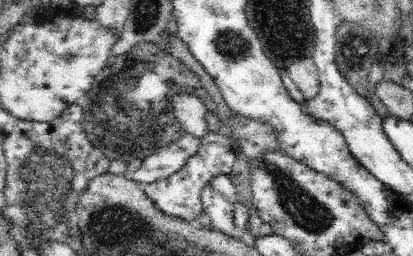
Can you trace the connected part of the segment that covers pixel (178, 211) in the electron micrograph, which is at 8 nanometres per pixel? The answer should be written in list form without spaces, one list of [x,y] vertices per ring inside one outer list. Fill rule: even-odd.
[[[224,131],[207,132],[199,139],[197,152],[190,156],[186,163],[168,178],[159,178],[151,184],[143,185],[145,194],[163,213],[195,223],[197,216],[203,212],[200,196],[203,187],[219,174],[228,174],[235,164],[234,144]]]

